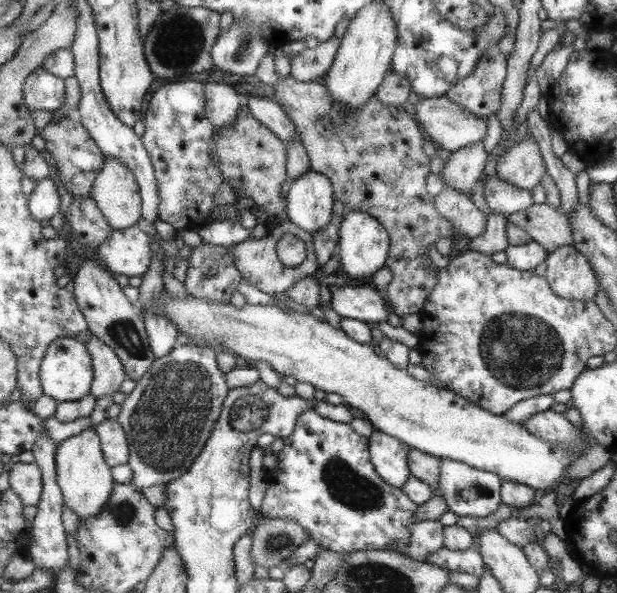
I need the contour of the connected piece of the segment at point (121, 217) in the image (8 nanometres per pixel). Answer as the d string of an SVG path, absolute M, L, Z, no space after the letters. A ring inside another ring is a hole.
M106 157L106 164L95 180L92 198L115 230L130 228L142 217L137 176L121 159Z

